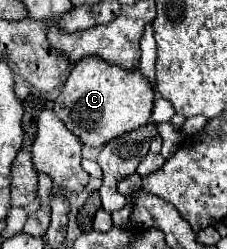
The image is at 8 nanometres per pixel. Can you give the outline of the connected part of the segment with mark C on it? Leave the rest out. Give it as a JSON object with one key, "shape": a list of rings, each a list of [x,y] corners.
{"shape":[[[97,55],[77,61],[71,69],[61,95],[55,99],[53,111],[73,131],[81,143],[101,147],[113,137],[145,127],[151,119],[155,89],[141,69],[123,69]]]}

